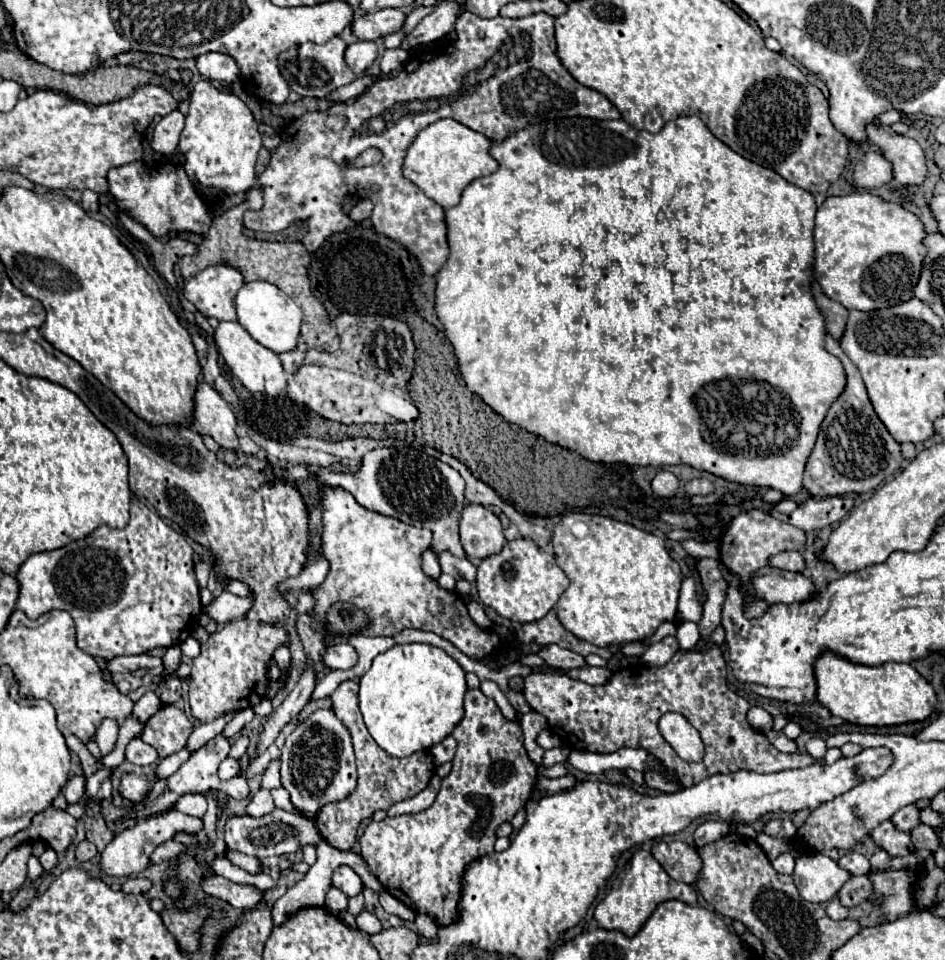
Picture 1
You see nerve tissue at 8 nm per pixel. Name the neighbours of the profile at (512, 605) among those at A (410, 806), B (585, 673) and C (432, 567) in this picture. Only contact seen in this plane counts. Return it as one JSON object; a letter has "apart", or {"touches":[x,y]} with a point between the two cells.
{"A":"apart","B":"apart","C":"apart"}

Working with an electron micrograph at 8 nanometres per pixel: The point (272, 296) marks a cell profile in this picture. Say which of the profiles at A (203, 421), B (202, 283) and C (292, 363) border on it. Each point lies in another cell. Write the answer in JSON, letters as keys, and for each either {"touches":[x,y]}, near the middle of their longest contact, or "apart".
{"A":"apart","B":{"touches":[234,301]},"C":{"touches":[288,351]}}

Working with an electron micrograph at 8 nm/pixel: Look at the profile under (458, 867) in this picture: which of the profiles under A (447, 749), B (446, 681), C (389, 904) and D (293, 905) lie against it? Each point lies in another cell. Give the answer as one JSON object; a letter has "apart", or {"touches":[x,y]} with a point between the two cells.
{"A":{"touches":[456,746]},"B":{"touches":[463,712]},"C":{"touches":[400,901]},"D":{"touches":[370,870]}}

